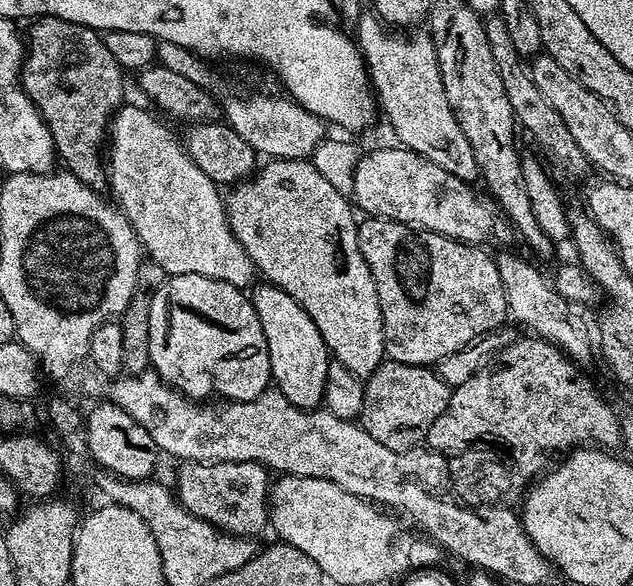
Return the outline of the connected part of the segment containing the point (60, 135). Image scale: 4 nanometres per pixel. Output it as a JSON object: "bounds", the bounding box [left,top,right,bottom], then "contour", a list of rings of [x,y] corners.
{"bounds":[19,16,125,189],"contour":[[[43,16],[32,21],[27,28],[25,60],[21,64],[19,86],[35,102],[39,114],[51,130],[58,157],[65,160],[64,167],[89,188],[104,189],[107,184],[107,160],[103,153],[107,148],[109,126],[125,96],[125,80],[119,62],[107,50],[102,33],[79,22],[67,22],[63,18]]]}

